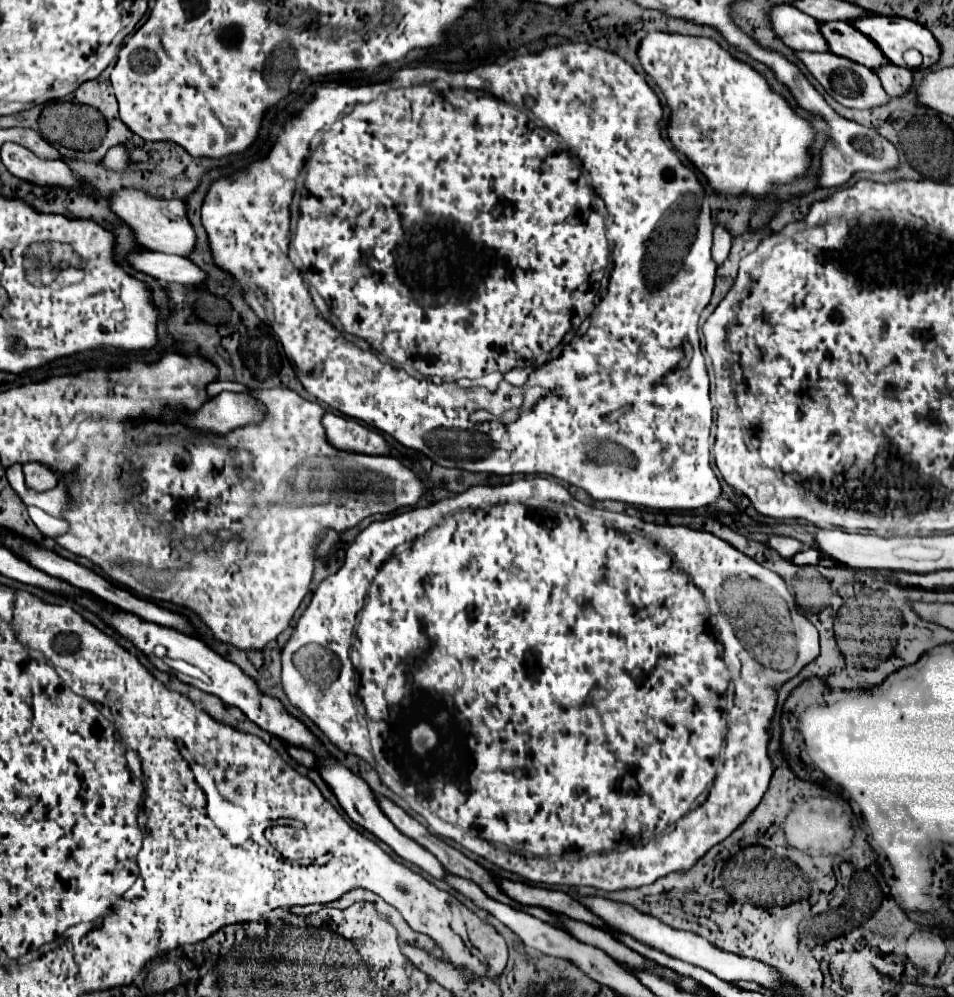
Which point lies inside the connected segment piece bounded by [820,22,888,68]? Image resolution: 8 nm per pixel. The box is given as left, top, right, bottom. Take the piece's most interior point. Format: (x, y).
(843, 39)

